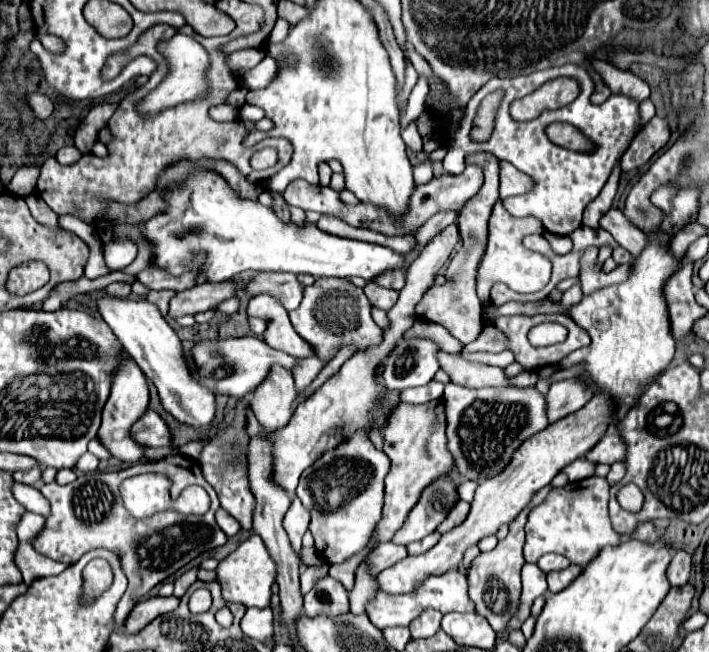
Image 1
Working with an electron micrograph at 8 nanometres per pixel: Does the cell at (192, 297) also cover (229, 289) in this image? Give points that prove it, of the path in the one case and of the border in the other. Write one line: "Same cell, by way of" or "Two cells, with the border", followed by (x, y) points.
Same cell, by way of (210, 294)

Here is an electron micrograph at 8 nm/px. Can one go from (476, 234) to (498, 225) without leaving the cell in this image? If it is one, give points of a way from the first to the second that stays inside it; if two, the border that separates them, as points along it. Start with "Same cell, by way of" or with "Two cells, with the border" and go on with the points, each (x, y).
Two cells, with the border (484, 307), (476, 293), (476, 275), (478, 265), (484, 256), (486, 245), (488, 245), (488, 221), (491, 217), (493, 206), (500, 199)

